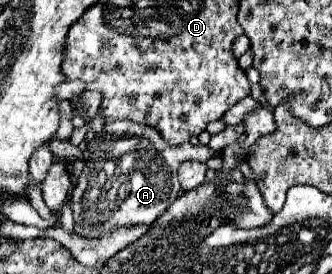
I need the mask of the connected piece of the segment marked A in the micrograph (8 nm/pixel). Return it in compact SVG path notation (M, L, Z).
M117 120L105 124L101 132L85 148L85 168L79 186L71 190L71 208L75 216L75 232L81 238L101 238L111 228L153 224L179 198L181 184L177 170L181 162L206 162L219 156L208 146L181 144L171 146L163 140L157 128L133 124L131 120Z

